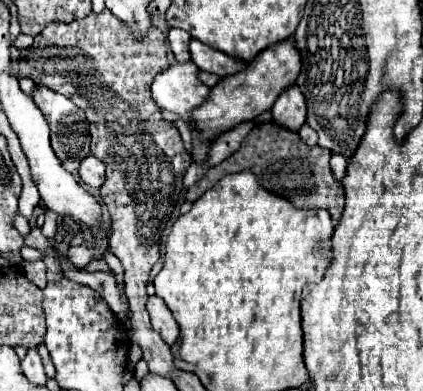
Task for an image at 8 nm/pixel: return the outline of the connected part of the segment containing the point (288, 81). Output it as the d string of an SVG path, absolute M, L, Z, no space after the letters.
M291 38L265 48L247 64L245 70L233 76L225 76L215 88L211 88L205 106L195 110L195 122L199 122L199 130L203 130L203 134L221 134L243 120L255 120L261 112L271 110L283 90L295 84L299 70L301 54Z

